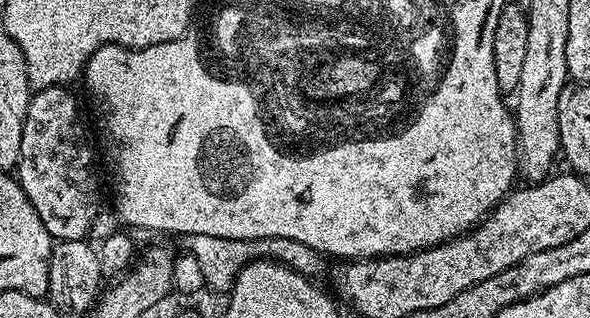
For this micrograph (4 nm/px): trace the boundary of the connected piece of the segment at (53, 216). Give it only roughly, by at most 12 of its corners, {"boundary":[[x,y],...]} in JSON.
{"boundary":[[70,88],[32,96],[17,180],[52,239],[99,209]]}

